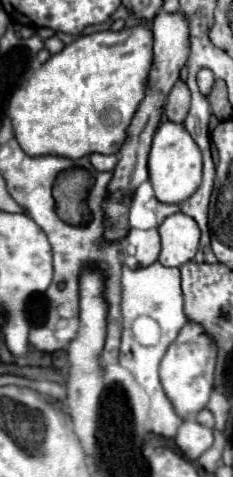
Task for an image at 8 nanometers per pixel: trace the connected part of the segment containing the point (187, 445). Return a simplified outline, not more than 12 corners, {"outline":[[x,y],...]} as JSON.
{"outline":[[184,420],[174,442],[198,460],[212,446],[212,430]]}

